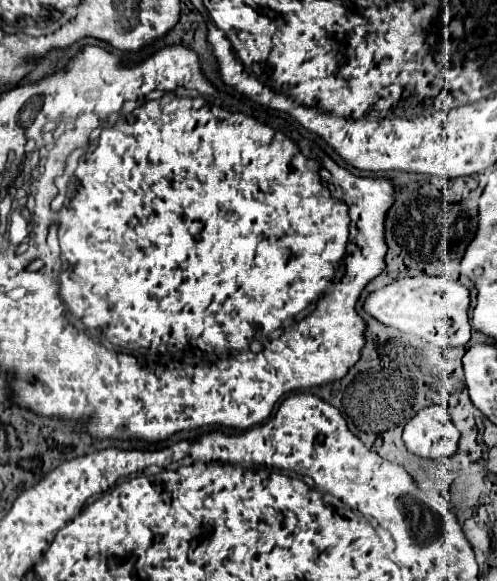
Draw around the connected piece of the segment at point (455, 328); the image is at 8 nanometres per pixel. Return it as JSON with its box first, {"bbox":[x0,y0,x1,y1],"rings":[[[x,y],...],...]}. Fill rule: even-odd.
{"bbox":[363,275,471,347],"rings":[[[419,275],[397,279],[391,285],[373,291],[363,301],[363,311],[389,327],[401,329],[409,335],[417,335],[439,347],[461,347],[467,345],[471,337],[467,317],[469,303],[469,289],[459,281],[445,275]]]}

